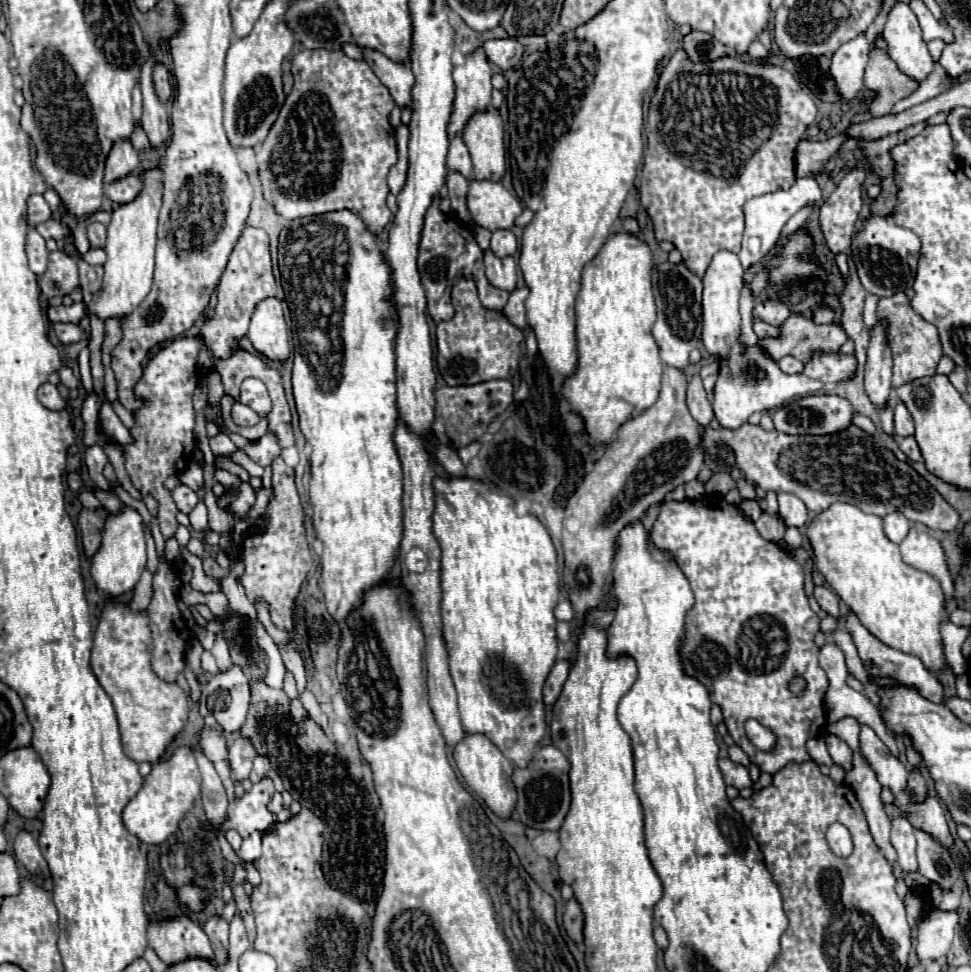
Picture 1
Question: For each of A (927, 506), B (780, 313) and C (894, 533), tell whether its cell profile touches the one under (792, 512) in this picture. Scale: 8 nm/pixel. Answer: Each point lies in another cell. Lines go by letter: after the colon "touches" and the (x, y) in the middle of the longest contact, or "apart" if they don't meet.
A: touches (798, 497)
B: apart
C: apart

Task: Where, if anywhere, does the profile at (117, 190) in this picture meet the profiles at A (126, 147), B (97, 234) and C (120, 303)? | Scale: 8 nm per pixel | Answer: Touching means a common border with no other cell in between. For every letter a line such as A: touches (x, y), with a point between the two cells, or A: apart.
A: touches (118, 178)
B: apart
C: touches (133, 197)

